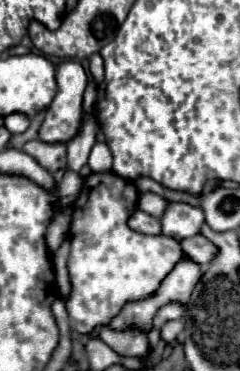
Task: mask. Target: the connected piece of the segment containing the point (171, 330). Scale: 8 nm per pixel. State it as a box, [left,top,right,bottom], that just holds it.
[160,322,184,342]

